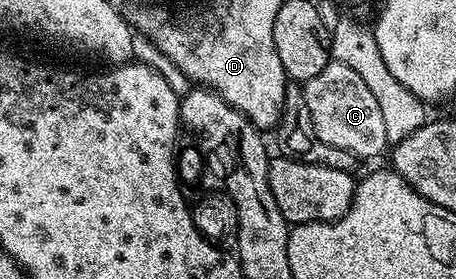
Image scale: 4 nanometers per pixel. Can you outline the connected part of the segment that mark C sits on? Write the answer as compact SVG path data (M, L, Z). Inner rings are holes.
M334 60L327 62L313 80L302 83L305 105L309 108L309 116L313 119L313 128L317 128L317 136L325 140L325 144L333 144L333 148L345 148L356 160L375 158L389 143L385 136L385 123L381 117L381 108L377 104L377 96L369 92L365 80L349 68L349 64L341 64Z

